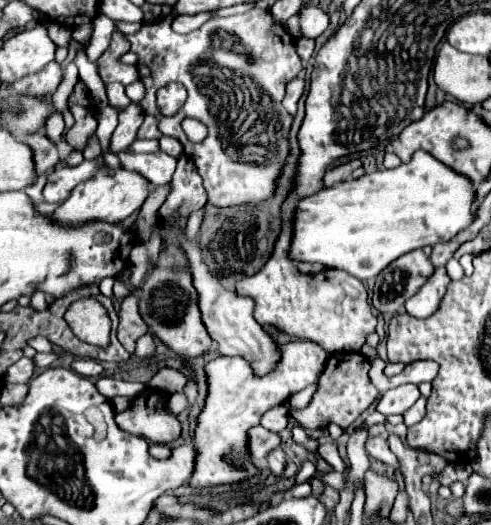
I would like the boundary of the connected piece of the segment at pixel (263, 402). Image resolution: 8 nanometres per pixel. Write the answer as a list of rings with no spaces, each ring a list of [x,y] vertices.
[[[288,342],[282,346],[280,368],[262,378],[256,378],[248,362],[238,356],[236,358],[220,356],[206,362],[204,372],[208,382],[208,396],[202,412],[196,418],[194,444],[198,456],[190,484],[196,488],[204,488],[232,484],[256,476],[258,470],[250,464],[246,452],[246,432],[260,422],[266,410],[278,406],[280,402],[286,402],[294,392],[306,388],[308,384],[318,382],[318,376],[324,370],[328,356],[330,354],[324,352],[324,348],[320,348],[314,342]]]

